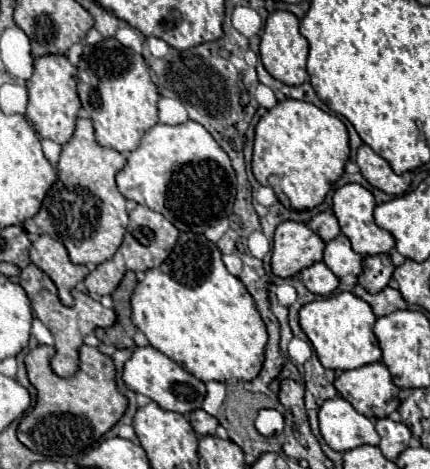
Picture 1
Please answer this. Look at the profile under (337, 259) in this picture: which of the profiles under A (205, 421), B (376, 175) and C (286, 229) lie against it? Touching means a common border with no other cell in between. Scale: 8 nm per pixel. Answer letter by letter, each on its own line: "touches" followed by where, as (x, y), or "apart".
A: apart
B: apart
C: touches (323, 251)

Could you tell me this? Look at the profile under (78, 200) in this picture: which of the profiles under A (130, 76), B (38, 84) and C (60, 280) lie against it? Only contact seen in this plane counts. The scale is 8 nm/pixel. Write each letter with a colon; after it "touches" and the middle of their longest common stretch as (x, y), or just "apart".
A: touches (99, 143)
B: touches (72, 132)
C: touches (65, 248)

